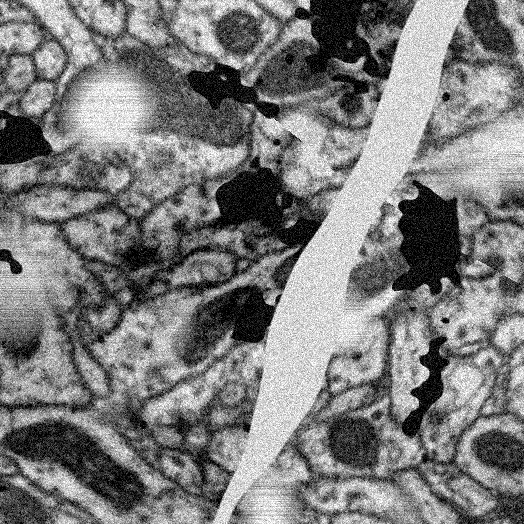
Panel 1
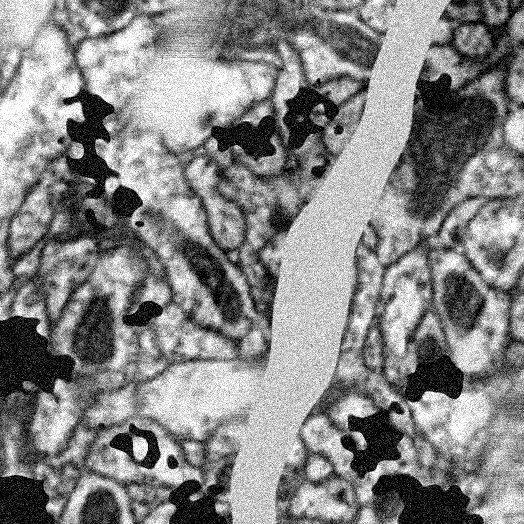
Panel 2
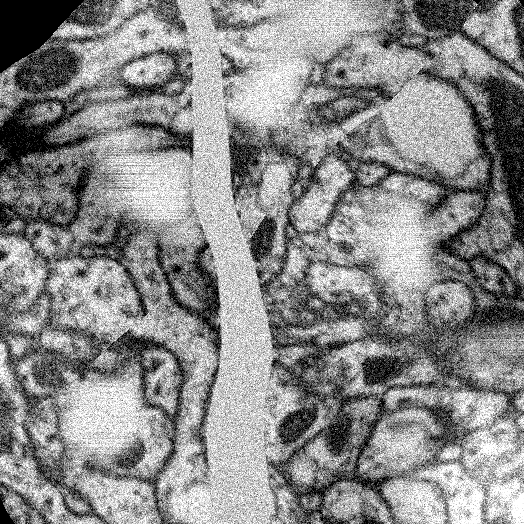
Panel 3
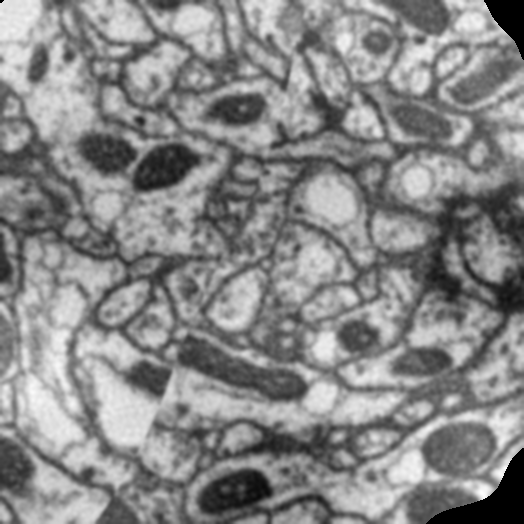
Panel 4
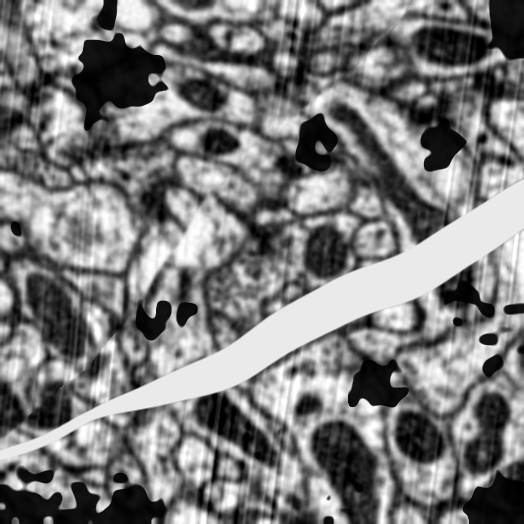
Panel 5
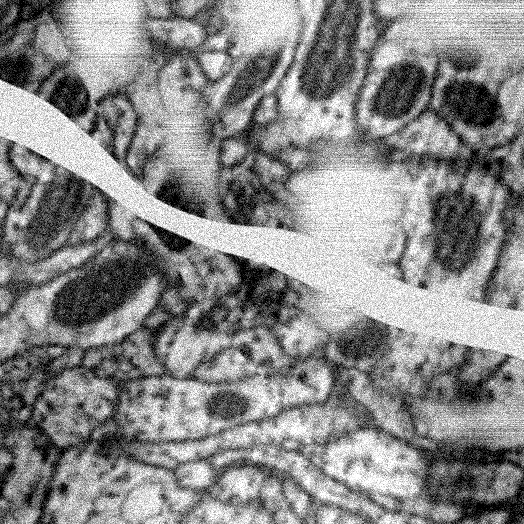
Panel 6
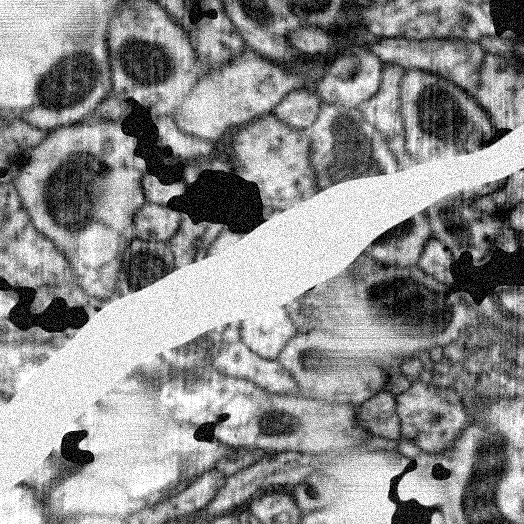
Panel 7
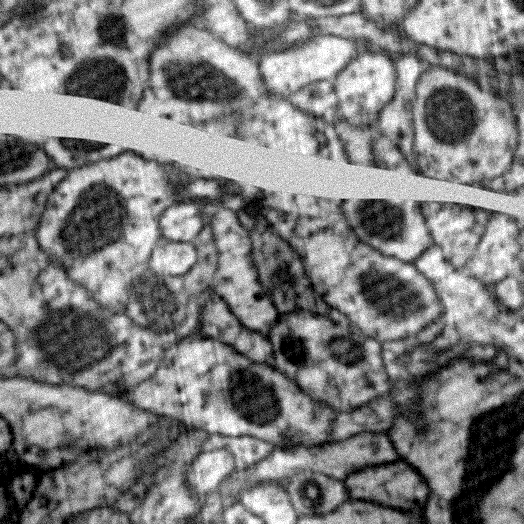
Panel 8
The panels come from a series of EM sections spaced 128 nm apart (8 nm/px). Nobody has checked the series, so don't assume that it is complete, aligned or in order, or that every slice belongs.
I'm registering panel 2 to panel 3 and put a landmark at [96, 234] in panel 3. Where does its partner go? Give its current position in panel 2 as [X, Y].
[144, 366]

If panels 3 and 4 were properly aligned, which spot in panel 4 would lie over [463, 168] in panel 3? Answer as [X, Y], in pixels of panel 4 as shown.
[95, 362]

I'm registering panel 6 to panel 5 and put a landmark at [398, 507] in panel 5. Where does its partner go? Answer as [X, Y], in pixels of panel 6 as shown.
[383, 20]

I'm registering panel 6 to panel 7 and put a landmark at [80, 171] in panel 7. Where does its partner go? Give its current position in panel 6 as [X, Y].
[452, 193]

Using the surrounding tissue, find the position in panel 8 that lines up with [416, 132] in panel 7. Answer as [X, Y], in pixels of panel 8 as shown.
[428, 138]

